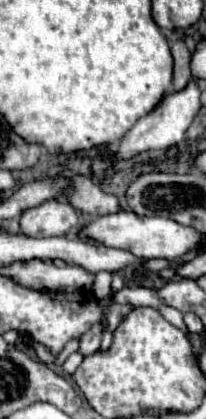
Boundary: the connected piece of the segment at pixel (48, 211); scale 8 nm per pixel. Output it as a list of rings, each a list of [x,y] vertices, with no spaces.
[[[56,199],[42,203],[40,207],[26,209],[20,217],[20,229],[32,237],[64,237],[78,225],[76,209],[70,203]]]

